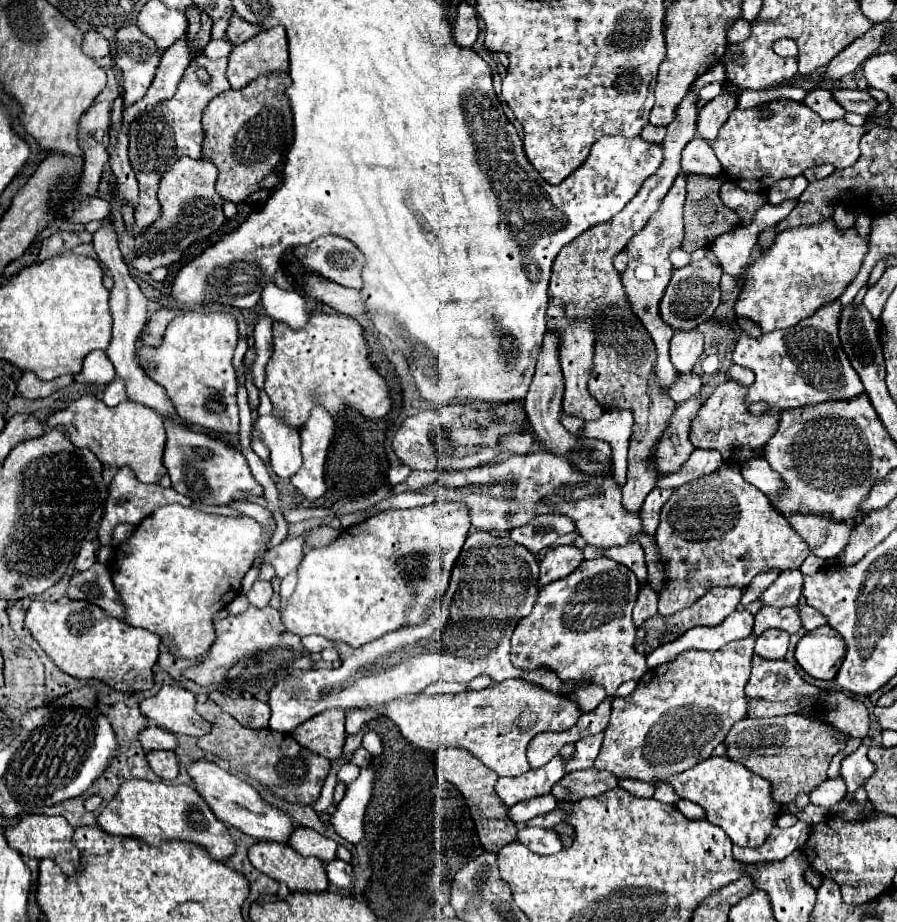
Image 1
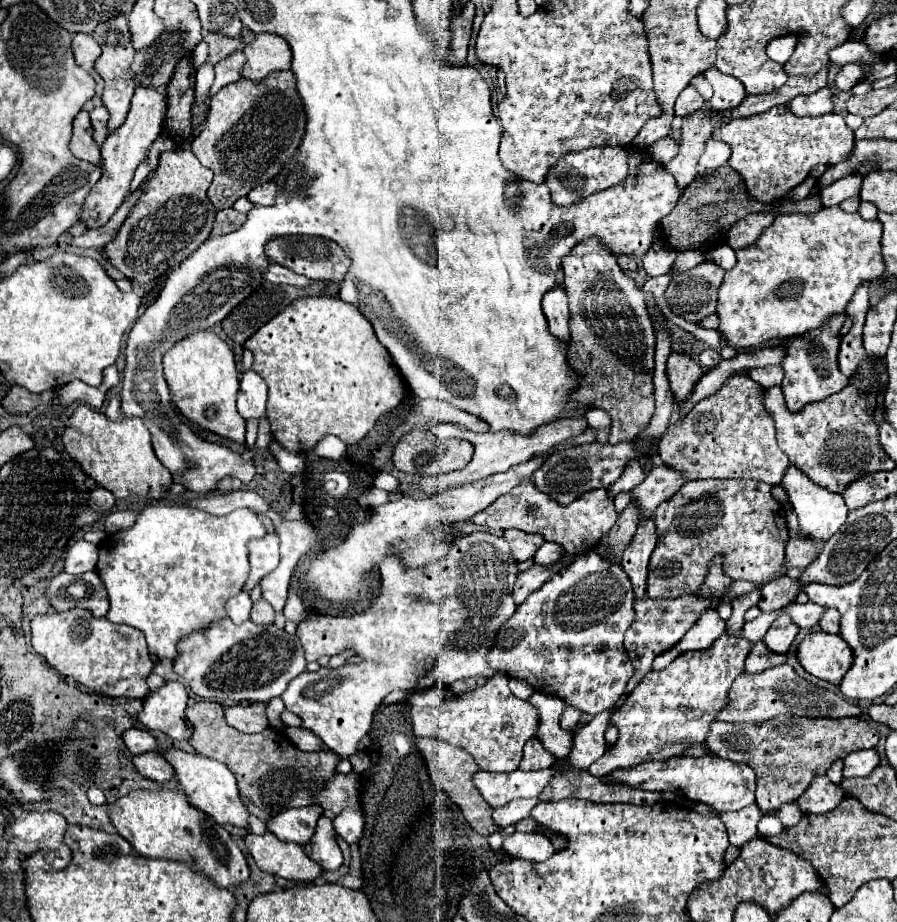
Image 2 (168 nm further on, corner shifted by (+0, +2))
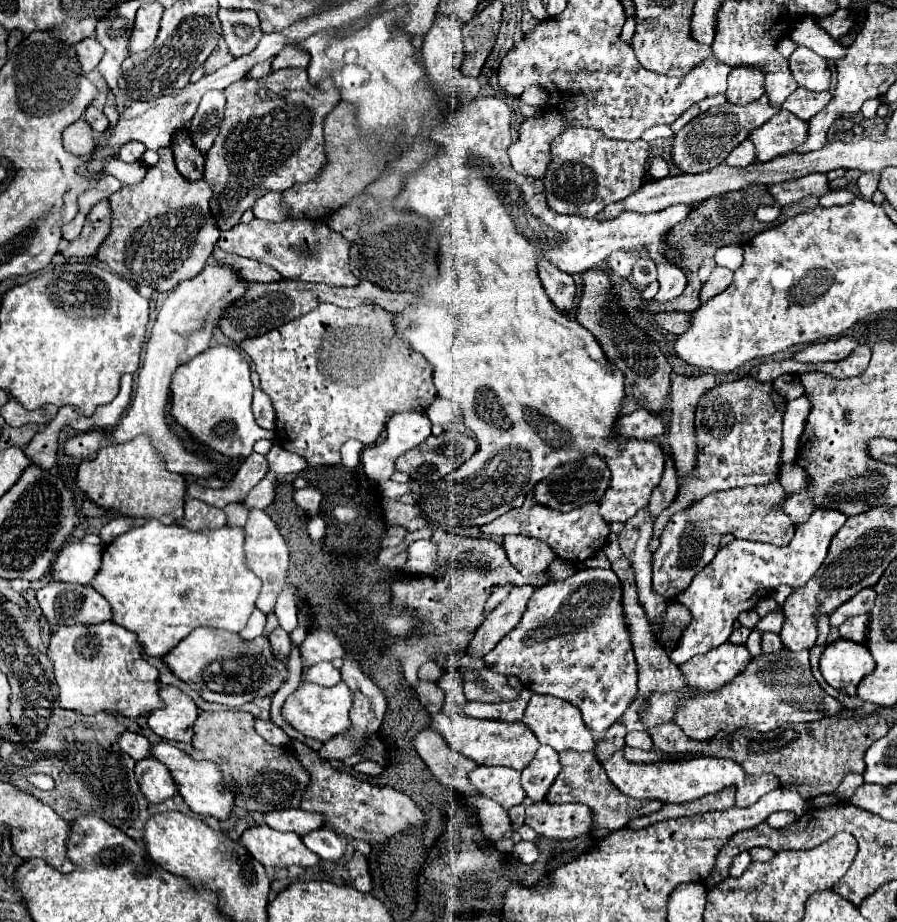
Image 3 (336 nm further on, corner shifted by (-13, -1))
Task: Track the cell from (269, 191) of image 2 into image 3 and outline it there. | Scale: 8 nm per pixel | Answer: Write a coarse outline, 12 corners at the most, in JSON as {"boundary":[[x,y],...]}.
{"boundary":[[281,193],[263,195],[253,205],[253,215],[265,221],[285,219]]}

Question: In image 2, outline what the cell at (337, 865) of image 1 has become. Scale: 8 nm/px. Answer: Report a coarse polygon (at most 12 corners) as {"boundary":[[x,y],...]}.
{"boundary":[[328,816],[304,850],[328,872],[342,866],[342,852]]}

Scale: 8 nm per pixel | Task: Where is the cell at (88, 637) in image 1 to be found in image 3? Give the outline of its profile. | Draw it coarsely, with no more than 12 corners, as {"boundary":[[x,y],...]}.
{"boundary":[[113,621],[59,627],[61,709],[135,719],[163,707],[159,671]]}

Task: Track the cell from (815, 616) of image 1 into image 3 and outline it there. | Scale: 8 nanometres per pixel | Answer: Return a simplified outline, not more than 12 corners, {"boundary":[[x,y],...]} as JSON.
{"boundary":[[869,615],[847,619],[839,635],[849,641],[865,643]]}

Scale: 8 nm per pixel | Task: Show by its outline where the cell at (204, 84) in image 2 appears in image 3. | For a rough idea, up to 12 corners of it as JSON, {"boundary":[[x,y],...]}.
{"boundary":[[203,95],[197,115],[187,127],[203,155],[213,145],[221,121],[225,95]]}

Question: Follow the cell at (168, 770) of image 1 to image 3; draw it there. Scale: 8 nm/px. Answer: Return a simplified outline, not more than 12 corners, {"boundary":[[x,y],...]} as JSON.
{"boundary":[[157,759],[137,761],[141,793],[163,803],[177,791],[169,769]]}

